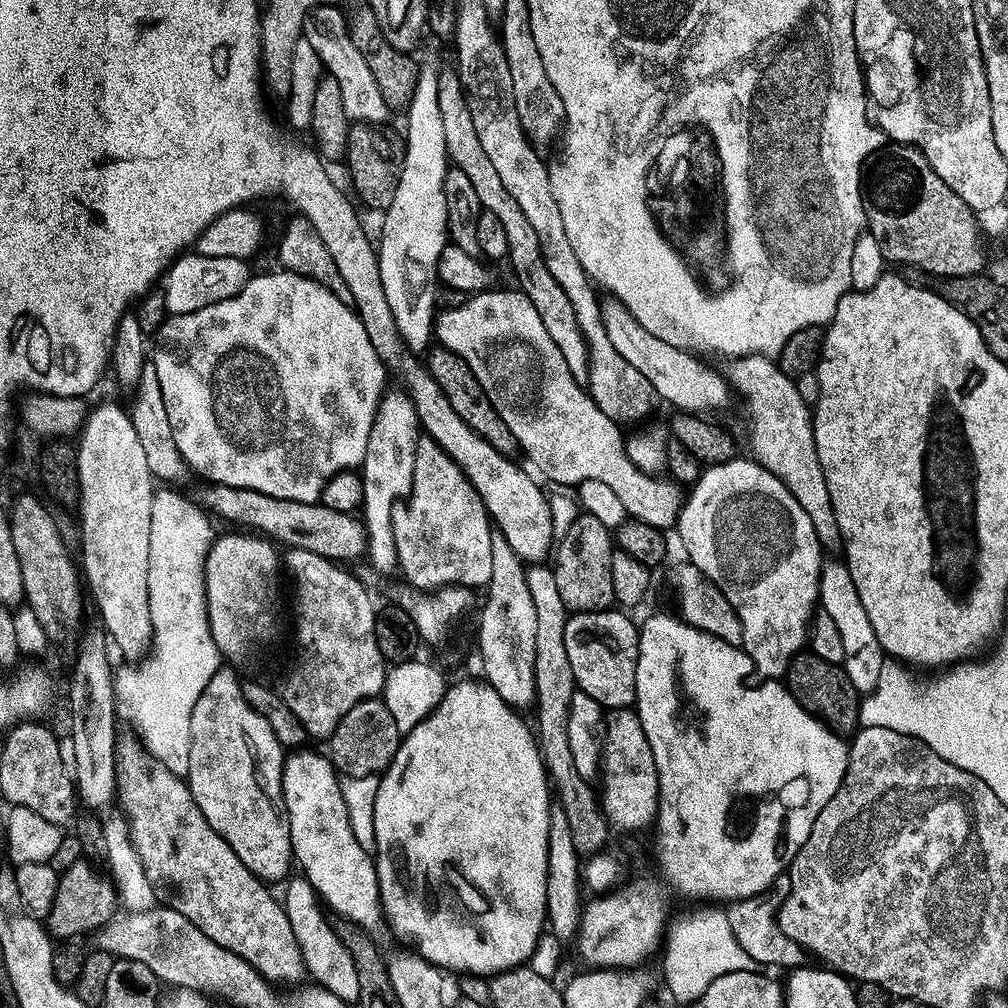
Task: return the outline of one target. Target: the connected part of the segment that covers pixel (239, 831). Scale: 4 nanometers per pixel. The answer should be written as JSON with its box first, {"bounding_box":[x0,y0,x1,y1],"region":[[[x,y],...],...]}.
{"bounding_box":[186,670,294,882],"region":[[[221,670],[213,674],[206,690],[202,690],[190,714],[190,758],[186,783],[206,822],[210,822],[213,830],[231,846],[242,863],[265,882],[283,881],[289,875],[288,867],[294,864],[290,822],[280,793],[286,752],[280,747],[278,738],[274,738],[274,730],[268,720],[245,702],[240,685],[241,681],[236,680],[234,673]]]}

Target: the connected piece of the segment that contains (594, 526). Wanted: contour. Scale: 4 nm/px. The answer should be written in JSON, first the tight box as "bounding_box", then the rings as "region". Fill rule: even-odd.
{"bounding_box":[554,514,614,613],"region":[[[578,514],[571,526],[563,529],[558,540],[558,547],[554,552],[554,560],[556,556],[554,571],[558,593],[562,596],[562,602],[565,603],[569,613],[602,612],[613,607],[614,582],[610,578],[613,551],[613,533],[606,526],[602,526],[598,518]]]}

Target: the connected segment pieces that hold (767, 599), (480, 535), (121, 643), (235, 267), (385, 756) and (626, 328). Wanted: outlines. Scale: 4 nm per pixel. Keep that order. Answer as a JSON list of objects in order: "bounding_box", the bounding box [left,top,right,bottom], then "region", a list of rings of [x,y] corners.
[{"bounding_box":[678,458,825,679],"region":[[[737,458],[730,462],[722,462],[721,464],[709,464],[701,471],[696,483],[691,485],[692,492],[683,501],[678,517],[678,528],[680,524],[680,540],[684,543],[684,548],[688,551],[687,558],[697,572],[708,584],[714,584],[722,590],[723,596],[730,602],[731,608],[738,614],[739,621],[742,622],[742,644],[741,648],[750,657],[753,664],[753,671],[761,679],[781,679],[780,677],[788,668],[788,660],[802,646],[808,638],[809,626],[814,615],[815,608],[818,604],[819,594],[819,578],[820,570],[824,567],[825,555],[816,556],[816,545],[820,543],[818,534],[812,536],[814,530],[814,522],[810,521],[810,514],[806,514],[806,510],[802,510],[802,506],[794,498],[794,494],[790,494],[790,490],[781,480],[774,474],[770,474],[770,470],[766,470],[762,465],[756,463],[755,459]]]},{"bounding_box":[391,436,492,590],"region":[[[427,436],[421,437],[417,446],[408,501],[395,504],[391,528],[397,567],[407,583],[444,580],[471,590],[483,589],[488,584],[492,576],[491,517],[464,472]]]},{"bounding_box":[76,404,154,662],"region":[[[100,404],[91,409],[79,433],[76,448],[76,464],[80,479],[78,523],[80,526],[80,566],[85,585],[96,602],[102,618],[101,625],[111,643],[133,662],[143,659],[151,649],[152,623],[150,622],[149,561],[151,500],[154,493],[154,477],[146,466],[146,453],[138,442],[132,420],[127,411],[120,412],[116,404]]]},{"bounding_box":[162,252,252,316],"region":[[[188,252],[177,257],[169,265],[162,280],[166,312],[181,316],[236,297],[251,280],[252,270],[248,266],[249,263],[242,259],[210,258],[197,252]]]},{"bounding_box":[328,698,400,777],"region":[[[369,698],[353,706],[328,739],[328,758],[343,777],[370,777],[383,773],[400,745],[400,734],[383,699]]]},{"bounding_box":[600,298,730,413],"region":[[[612,298],[601,303],[600,312],[602,326],[605,328],[611,345],[618,354],[622,354],[630,366],[634,366],[654,386],[665,405],[673,404],[676,410],[707,413],[707,408],[720,408],[728,400],[730,385],[723,375],[720,376],[708,364],[703,364],[689,349],[670,346],[670,342],[662,342],[662,338],[654,338],[650,330],[646,330],[634,318],[629,308]]]}]

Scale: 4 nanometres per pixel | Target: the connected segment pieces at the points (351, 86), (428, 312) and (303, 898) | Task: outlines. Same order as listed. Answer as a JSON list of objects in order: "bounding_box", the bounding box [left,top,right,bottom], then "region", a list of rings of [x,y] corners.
[{"bounding_box":[303,3,390,126],"region":[[[317,3],[304,18],[303,39],[314,46],[323,71],[342,86],[342,106],[346,110],[349,121],[367,122],[377,126],[383,125],[390,109],[382,102],[382,94],[378,91],[378,82],[374,82],[374,74],[370,74],[370,66],[366,66],[366,58],[358,54],[358,46],[350,42],[348,21],[343,11],[339,12],[332,4]]]},{"bounding_box":[376,60,450,351],"region":[[[430,60],[419,65],[419,78],[416,79],[415,92],[406,109],[406,130],[404,129],[405,149],[402,174],[399,175],[398,187],[394,192],[394,199],[384,210],[382,230],[376,246],[379,273],[382,279],[382,288],[386,293],[386,302],[394,316],[399,336],[413,351],[425,351],[426,344],[431,343],[434,334],[436,317],[435,290],[438,289],[437,264],[441,258],[444,245],[448,242],[447,204],[444,198],[443,183],[446,171],[450,167],[448,151],[446,150],[446,134],[443,133],[442,114],[438,107],[438,78],[440,68]]]},{"bounding_box":[282,876,359,1004],"region":[[[303,876],[291,877],[287,881],[285,896],[282,896],[284,912],[287,921],[294,933],[295,941],[298,942],[300,953],[303,956],[305,971],[315,979],[319,987],[334,994],[345,1004],[354,1004],[359,1001],[358,974],[355,973],[353,958],[350,956],[345,944],[337,936],[332,922],[328,922],[322,912],[321,901],[316,895],[313,886]]]}]

